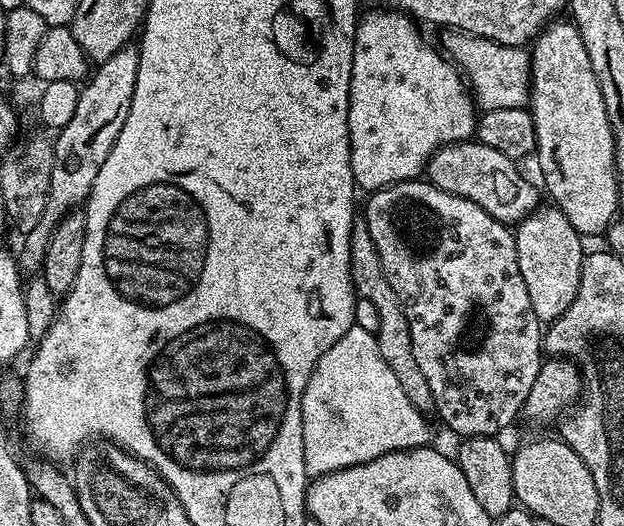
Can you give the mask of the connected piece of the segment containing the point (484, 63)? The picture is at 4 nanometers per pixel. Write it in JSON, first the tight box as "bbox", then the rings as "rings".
{"bbox":[437,29,531,112],"rings":[[[447,29],[437,40],[444,55],[459,68],[480,112],[527,107],[531,101],[531,57],[522,47],[501,45],[485,37]]]}

